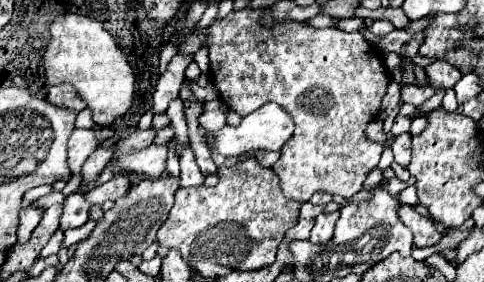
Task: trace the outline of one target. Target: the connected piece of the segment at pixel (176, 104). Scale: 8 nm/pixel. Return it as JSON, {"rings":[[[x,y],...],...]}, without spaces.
{"rings":[[[182,99],[170,101],[170,107],[168,107],[166,113],[168,113],[168,117],[170,117],[170,123],[172,123],[172,127],[174,127],[176,137],[180,137],[180,141],[186,141],[186,139],[188,139],[188,127],[186,127],[186,119],[184,119]]]}

